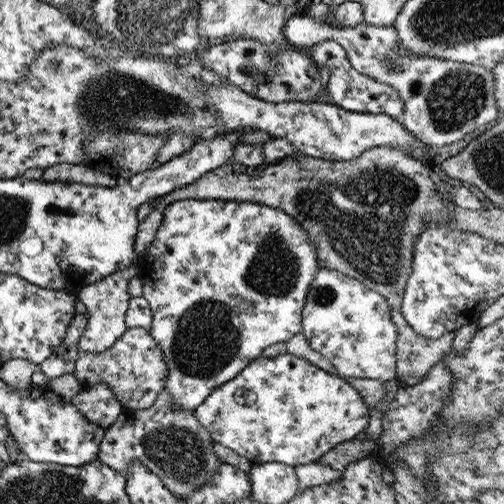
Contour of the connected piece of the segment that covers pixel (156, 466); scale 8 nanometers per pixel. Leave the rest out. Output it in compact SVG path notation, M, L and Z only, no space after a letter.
M166 390L160 392L154 404L146 410L124 409L106 429L100 443L98 461L118 473L125 473L135 462L144 463L162 479L176 495L186 497L212 479L212 473L222 465L213 449L213 440L198 422L194 410L180 410L172 404Z

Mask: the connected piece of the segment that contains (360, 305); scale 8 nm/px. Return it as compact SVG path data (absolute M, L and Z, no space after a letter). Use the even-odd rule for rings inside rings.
M320 267L310 285L301 316L301 332L310 347L328 359L338 377L368 378L382 382L397 379L396 340L398 327L392 321L391 307L374 289L336 270Z

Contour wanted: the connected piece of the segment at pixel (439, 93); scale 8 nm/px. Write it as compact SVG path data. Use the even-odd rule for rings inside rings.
M294 16L286 22L285 36L297 45L314 45L335 40L344 47L352 67L375 81L388 84L404 100L404 114L398 121L420 141L434 148L458 142L474 130L488 130L502 117L495 104L496 82L493 70L484 66L420 56L400 50L400 39L393 25L358 24L342 27L307 16Z

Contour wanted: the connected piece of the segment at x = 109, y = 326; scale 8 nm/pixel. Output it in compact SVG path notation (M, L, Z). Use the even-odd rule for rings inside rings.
M136 266L124 268L107 278L98 282L84 285L78 294L79 300L87 307L88 324L80 341L78 341L79 352L104 352L110 347L124 332L127 331L125 315L129 308L131 297L128 294L127 286L130 279L137 277Z

